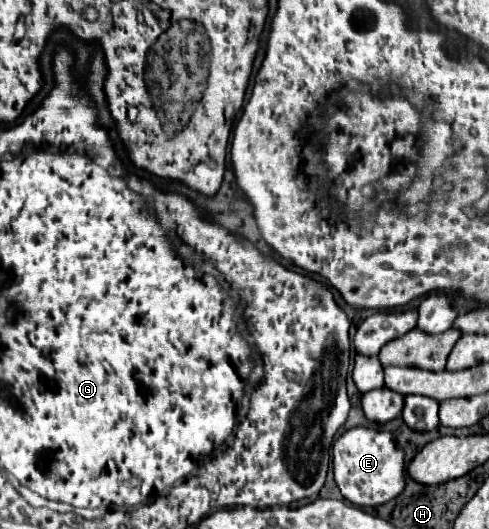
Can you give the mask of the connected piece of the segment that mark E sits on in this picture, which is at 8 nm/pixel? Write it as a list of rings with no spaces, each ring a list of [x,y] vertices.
[[[354,427],[338,437],[332,447],[334,481],[350,503],[358,507],[374,507],[398,497],[404,489],[404,453],[396,447],[392,433]]]

